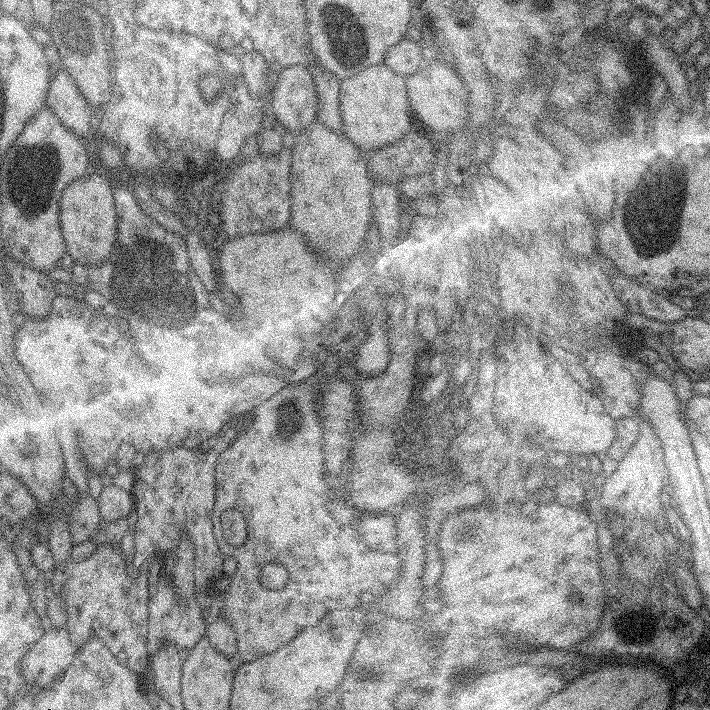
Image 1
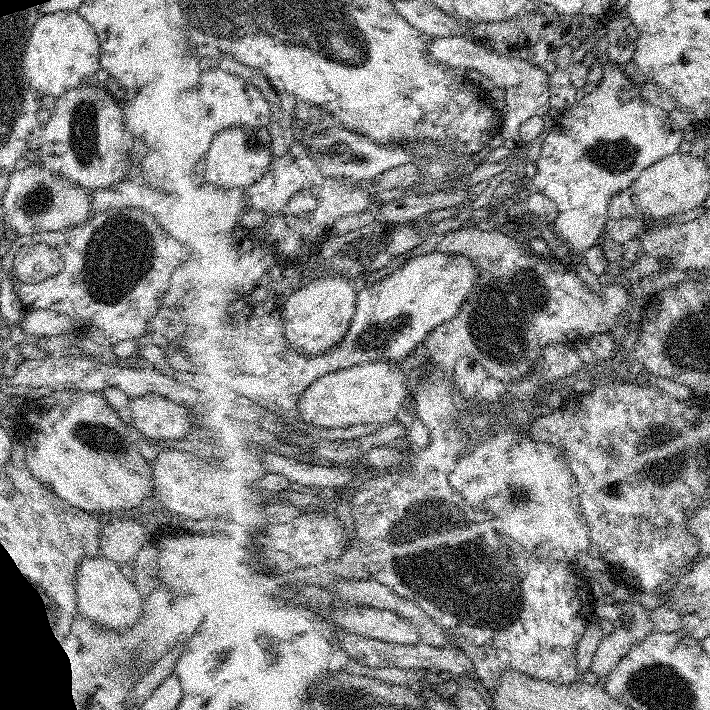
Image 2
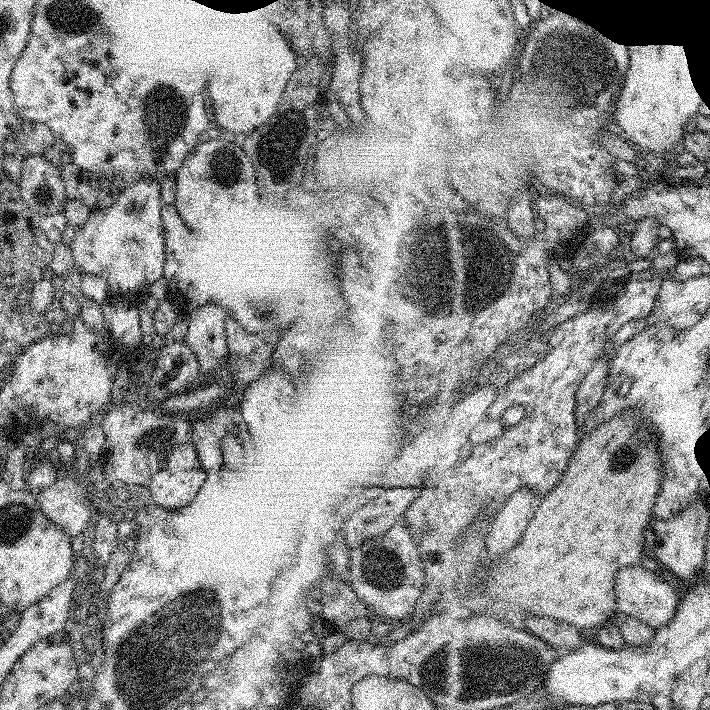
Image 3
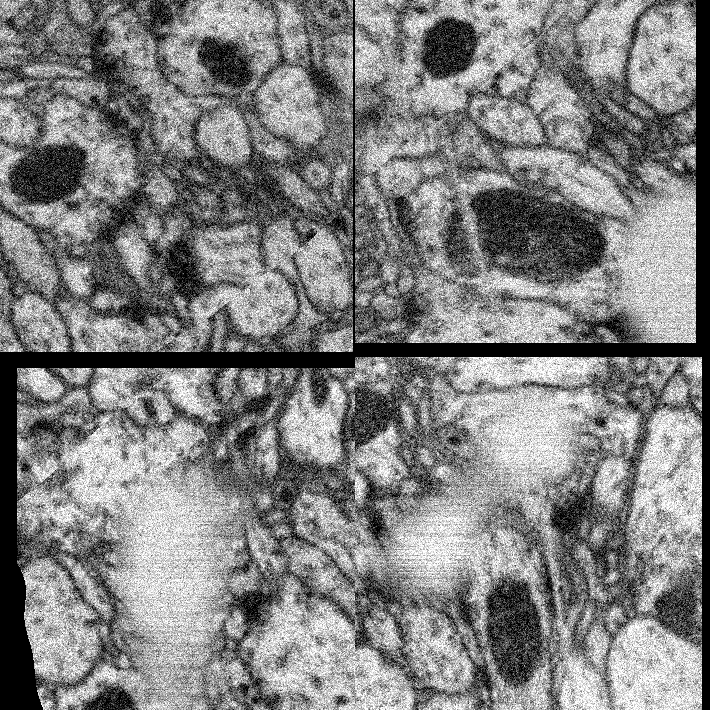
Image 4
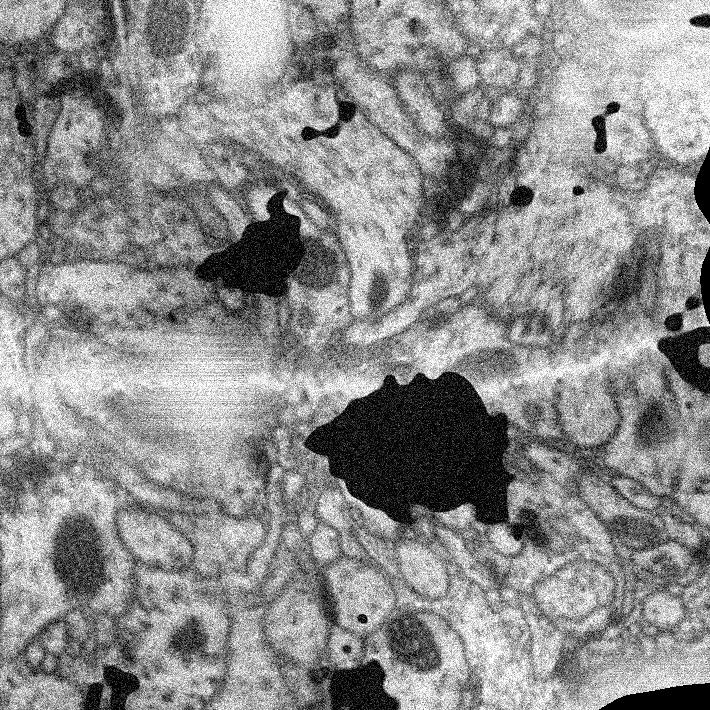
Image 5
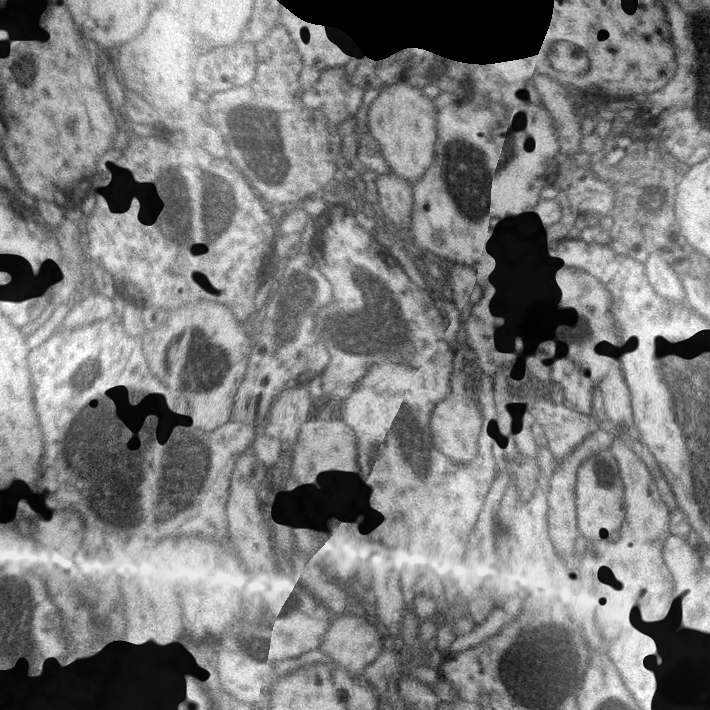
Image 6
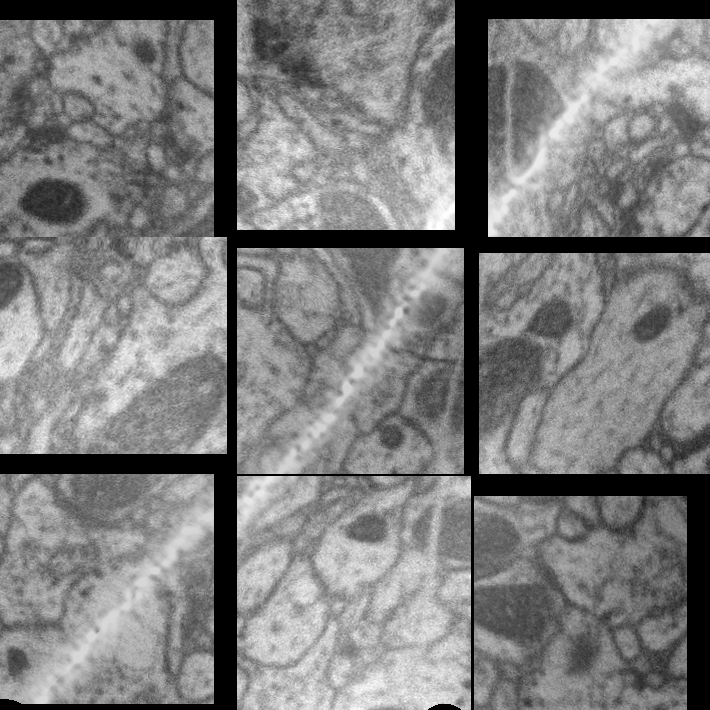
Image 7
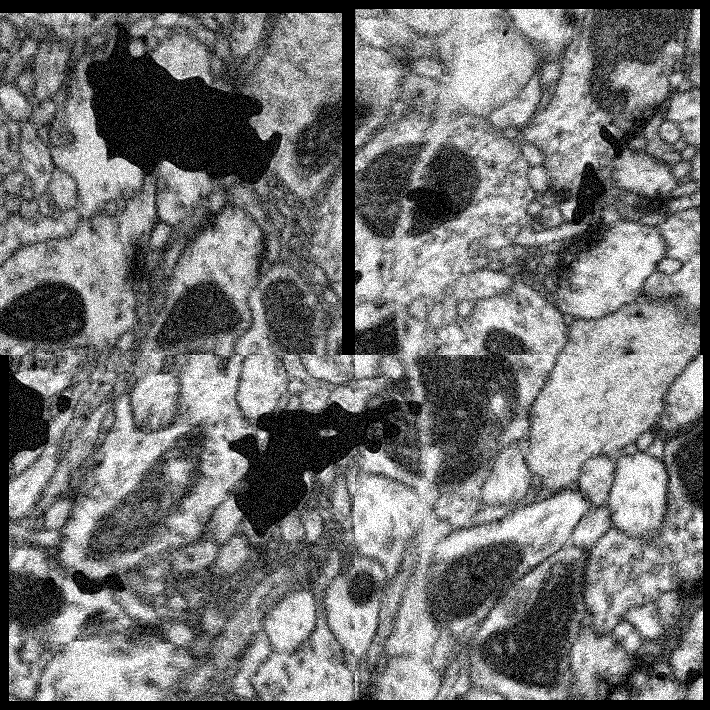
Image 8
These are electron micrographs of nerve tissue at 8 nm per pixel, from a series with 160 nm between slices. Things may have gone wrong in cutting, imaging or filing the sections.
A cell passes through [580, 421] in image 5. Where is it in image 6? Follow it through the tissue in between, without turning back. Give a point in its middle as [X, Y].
[601, 501]

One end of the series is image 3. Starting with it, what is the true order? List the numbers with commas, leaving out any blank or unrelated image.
3, 7, 8, 6, 2, 4, 5, 1

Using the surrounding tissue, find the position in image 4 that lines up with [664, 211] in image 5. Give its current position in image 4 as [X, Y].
[49, 496]

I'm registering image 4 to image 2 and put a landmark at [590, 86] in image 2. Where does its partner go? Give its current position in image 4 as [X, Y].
[224, 663]

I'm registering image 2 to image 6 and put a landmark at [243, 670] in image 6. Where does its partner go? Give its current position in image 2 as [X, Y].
[209, 511]

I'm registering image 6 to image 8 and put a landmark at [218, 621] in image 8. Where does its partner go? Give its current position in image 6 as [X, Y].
[400, 670]

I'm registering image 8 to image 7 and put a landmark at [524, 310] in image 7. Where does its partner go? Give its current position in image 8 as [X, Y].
[455, 339]

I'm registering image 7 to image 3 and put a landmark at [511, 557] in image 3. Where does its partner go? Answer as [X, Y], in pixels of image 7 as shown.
[517, 434]

